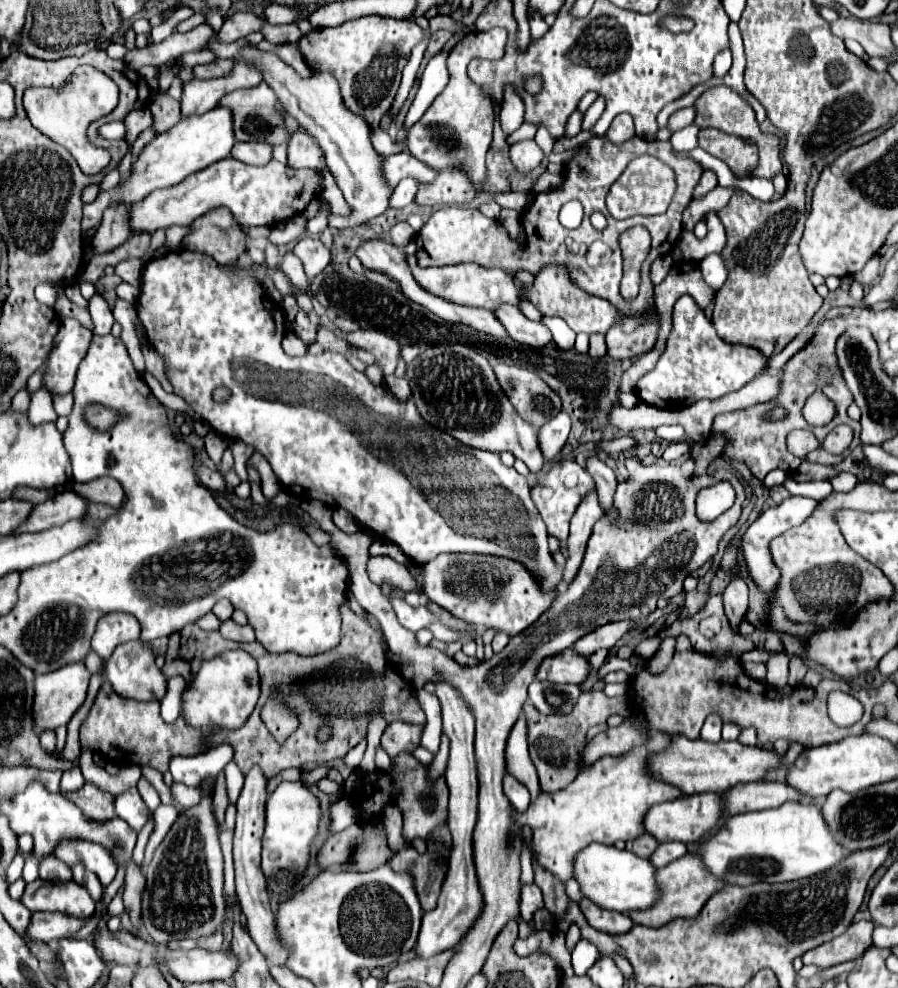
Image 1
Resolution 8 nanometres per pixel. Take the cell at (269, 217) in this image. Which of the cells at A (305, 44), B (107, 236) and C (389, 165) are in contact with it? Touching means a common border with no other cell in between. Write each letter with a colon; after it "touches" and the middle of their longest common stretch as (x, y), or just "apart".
A: apart
B: touches (127, 219)
C: apart

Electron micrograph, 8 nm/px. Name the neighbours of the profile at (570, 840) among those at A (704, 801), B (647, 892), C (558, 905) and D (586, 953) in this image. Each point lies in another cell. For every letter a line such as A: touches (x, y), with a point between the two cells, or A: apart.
A: touches (654, 805)
B: touches (583, 848)
C: touches (548, 871)
D: apart

